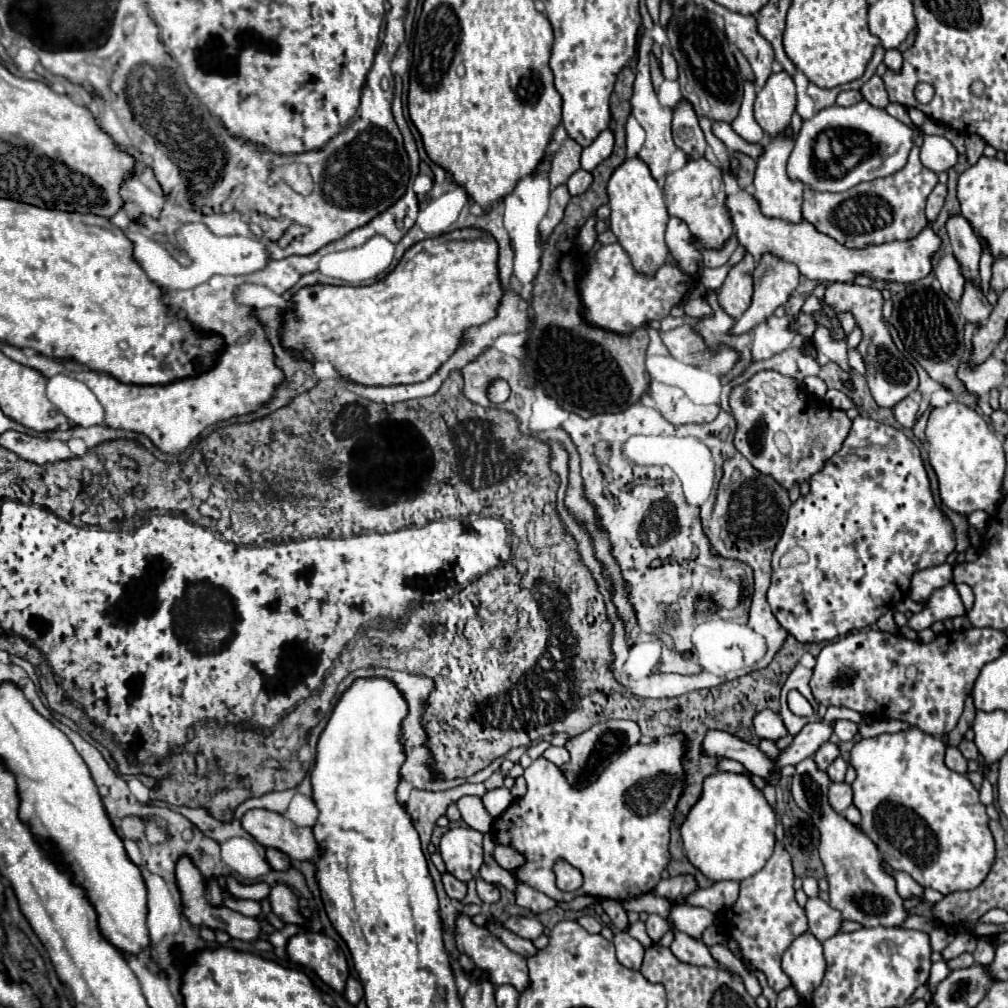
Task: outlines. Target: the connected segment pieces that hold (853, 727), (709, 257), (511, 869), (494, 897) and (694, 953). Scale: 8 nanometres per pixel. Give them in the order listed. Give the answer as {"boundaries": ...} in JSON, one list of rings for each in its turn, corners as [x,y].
{"boundaries":[[[[836,721],[834,733],[838,735],[840,741],[852,741],[858,733],[858,725],[852,723],[852,721]]],[[[732,237],[732,239],[726,243],[726,247],[724,247],[724,249],[720,249],[720,251],[702,249],[702,255],[704,255],[704,265],[706,265],[706,267],[722,267],[722,265],[730,259],[730,255],[734,253],[736,245],[738,245],[738,241],[736,241],[736,237]]],[[[498,845],[494,849],[494,859],[498,861],[498,865],[502,869],[506,869],[514,879],[516,879],[516,865],[520,865],[520,861],[524,861],[524,857],[520,857],[520,853],[516,853],[516,849],[508,849],[504,845]]],[[[476,877],[476,885],[478,885],[478,895],[484,903],[496,903],[500,899],[500,891],[494,883],[486,883],[482,877]]],[[[674,929],[674,933],[676,933],[676,939],[670,945],[670,951],[676,955],[678,961],[684,961],[688,965],[698,965],[698,967],[700,965],[718,967],[718,963],[712,959],[708,947],[702,941],[694,939],[694,937],[686,935],[686,933],[680,933],[676,929]]]]}

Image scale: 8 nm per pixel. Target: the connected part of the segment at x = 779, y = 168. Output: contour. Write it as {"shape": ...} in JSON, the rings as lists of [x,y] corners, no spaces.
{"shape":[[[778,135],[774,139],[770,139],[764,145],[764,155],[756,161],[756,175],[754,175],[754,197],[760,203],[760,211],[766,217],[772,219],[782,219],[788,223],[800,223],[804,221],[802,217],[802,193],[804,193],[804,185],[800,181],[792,181],[786,175],[786,161],[792,153],[792,141],[790,137]]]}

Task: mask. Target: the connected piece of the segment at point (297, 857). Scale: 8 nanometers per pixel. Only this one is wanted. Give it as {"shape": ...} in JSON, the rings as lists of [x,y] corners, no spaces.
{"shape":[[[252,809],[242,817],[242,827],[264,847],[286,853],[292,861],[316,861],[320,847],[310,827],[298,827],[284,815],[268,809]]]}

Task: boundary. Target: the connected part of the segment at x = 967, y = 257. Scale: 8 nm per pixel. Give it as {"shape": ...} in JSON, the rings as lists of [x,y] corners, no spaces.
{"shape":[[[952,215],[948,219],[946,229],[948,229],[950,241],[952,241],[954,257],[960,263],[960,269],[962,269],[964,279],[966,281],[972,281],[972,285],[976,285],[980,289],[982,287],[982,281],[980,281],[978,263],[980,263],[982,247],[980,247],[978,237],[974,235],[972,227],[968,225],[968,221],[964,221],[964,217],[958,217],[958,215]]]}

